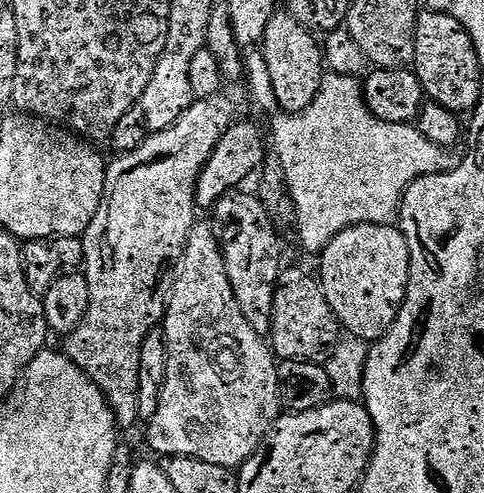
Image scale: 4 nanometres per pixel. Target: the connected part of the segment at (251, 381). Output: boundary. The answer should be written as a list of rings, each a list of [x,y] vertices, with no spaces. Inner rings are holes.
[[[194,225],[191,236],[187,240],[187,248],[181,257],[181,264],[175,271],[173,291],[169,294],[169,303],[165,309],[163,329],[165,331],[165,343],[167,344],[167,376],[159,396],[159,408],[153,418],[148,419],[149,446],[160,456],[187,456],[195,460],[207,460],[207,464],[219,464],[223,468],[236,471],[259,448],[259,444],[265,438],[265,434],[276,424],[277,419],[283,413],[280,400],[279,384],[277,383],[278,359],[275,357],[270,343],[262,335],[247,324],[243,312],[239,312],[239,300],[235,300],[235,292],[231,292],[231,280],[227,280],[227,268],[223,260],[223,252],[219,235],[212,225]]]

